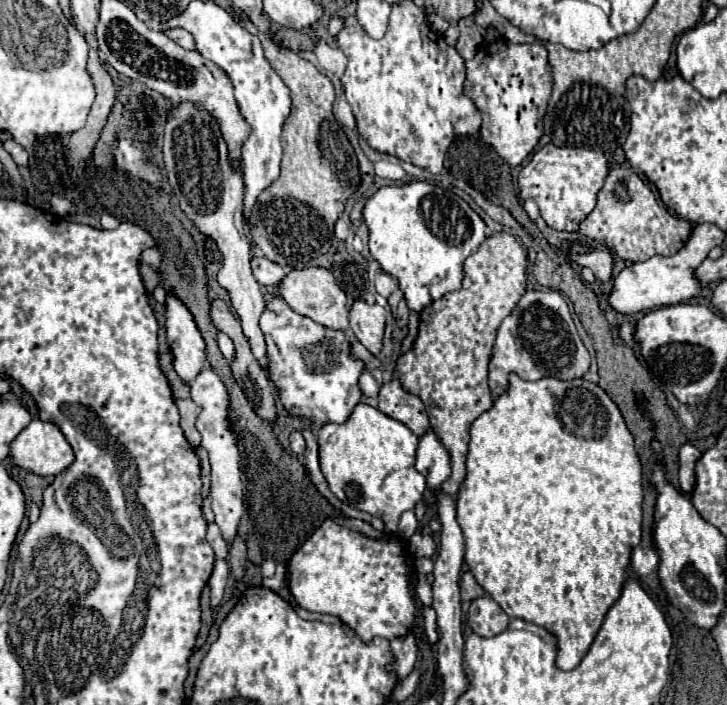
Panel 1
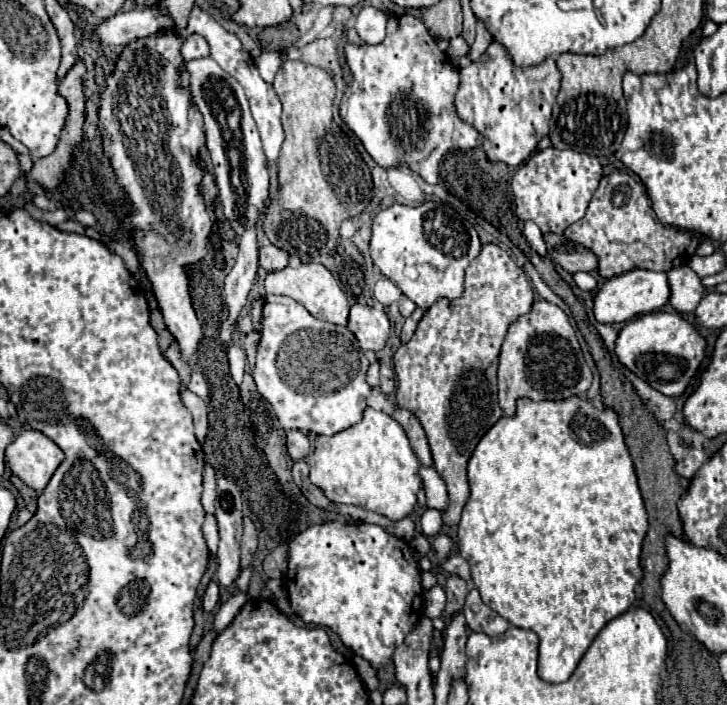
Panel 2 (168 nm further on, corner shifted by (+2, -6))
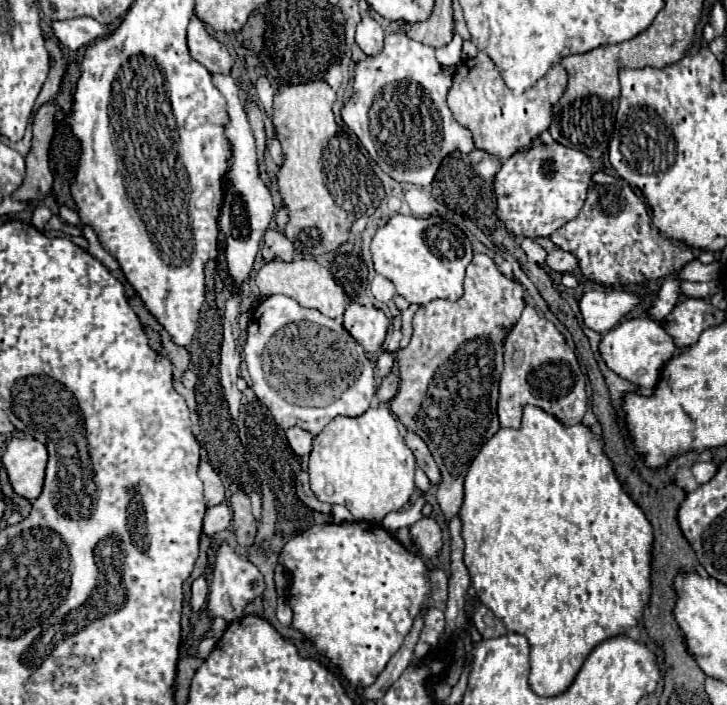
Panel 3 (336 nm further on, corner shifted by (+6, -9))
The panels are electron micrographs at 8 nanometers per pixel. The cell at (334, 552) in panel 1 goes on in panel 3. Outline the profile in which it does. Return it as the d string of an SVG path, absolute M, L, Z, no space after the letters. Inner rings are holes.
M343 522L311 526L293 536L283 552L283 566L291 574L289 606L293 610L293 628L309 636L317 650L333 660L351 686L369 686L387 666L391 656L401 648L405 634L411 630L413 618L429 598L429 582L425 562L413 556L385 528L371 522Z

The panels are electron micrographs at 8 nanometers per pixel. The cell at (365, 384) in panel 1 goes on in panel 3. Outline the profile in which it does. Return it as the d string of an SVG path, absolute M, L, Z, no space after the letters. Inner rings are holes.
M381 352L377 358L377 380L383 380L393 368L393 356L389 352Z

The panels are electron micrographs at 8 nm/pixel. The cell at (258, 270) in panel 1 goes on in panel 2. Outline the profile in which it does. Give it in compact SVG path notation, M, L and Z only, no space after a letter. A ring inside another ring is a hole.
M271 243L263 245L259 249L259 265L265 271L281 271L289 265L289 253L281 251L281 247L273 247Z

